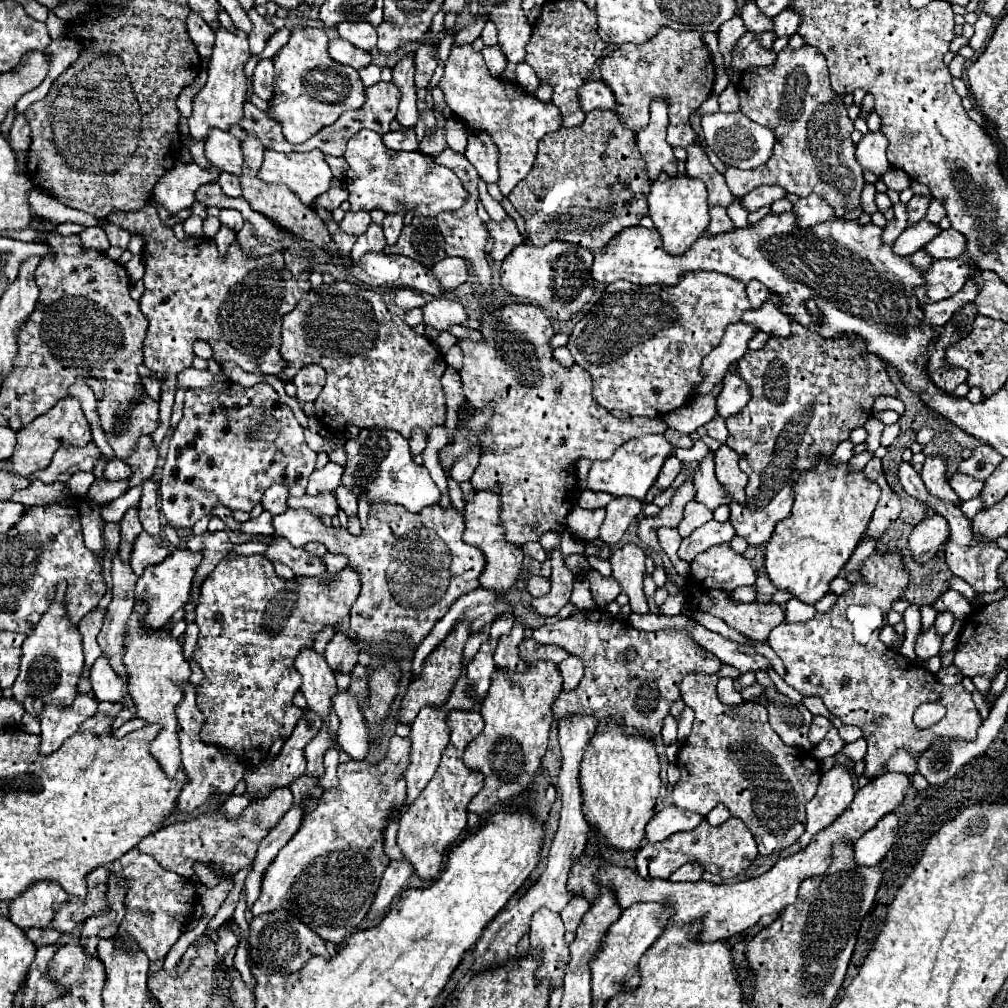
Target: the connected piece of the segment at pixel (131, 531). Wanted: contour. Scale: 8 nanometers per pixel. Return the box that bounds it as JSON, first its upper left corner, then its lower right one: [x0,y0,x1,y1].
[119,507,143,563]

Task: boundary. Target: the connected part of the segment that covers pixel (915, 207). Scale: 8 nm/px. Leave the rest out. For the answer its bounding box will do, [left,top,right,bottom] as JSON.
[907,195,931,225]

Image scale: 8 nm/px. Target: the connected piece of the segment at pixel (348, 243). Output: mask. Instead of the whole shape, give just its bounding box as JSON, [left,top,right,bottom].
[333,229,357,255]

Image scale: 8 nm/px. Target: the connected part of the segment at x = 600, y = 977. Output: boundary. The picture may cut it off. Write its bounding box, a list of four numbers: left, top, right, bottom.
[591,903,674,1001]

